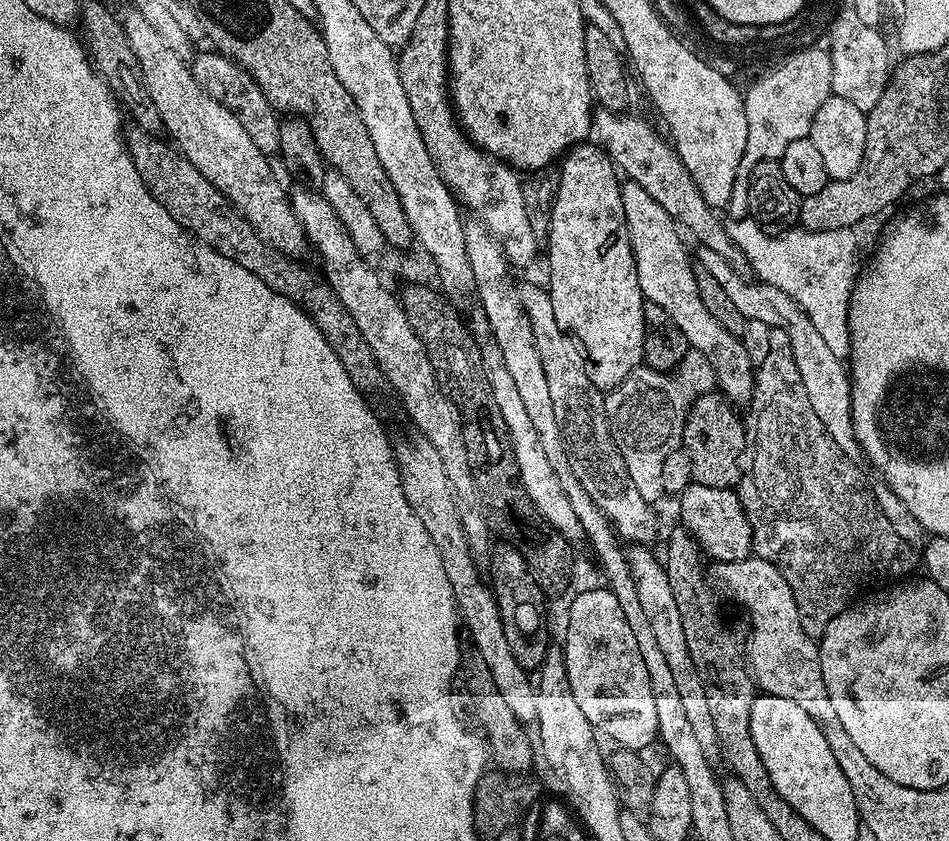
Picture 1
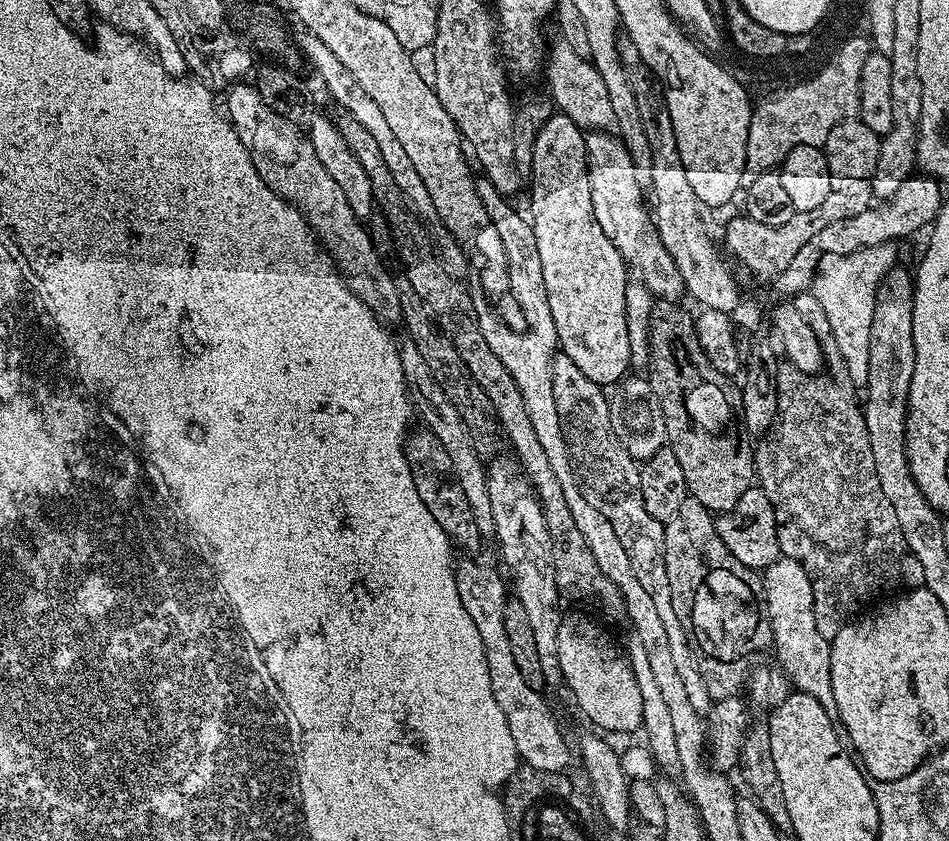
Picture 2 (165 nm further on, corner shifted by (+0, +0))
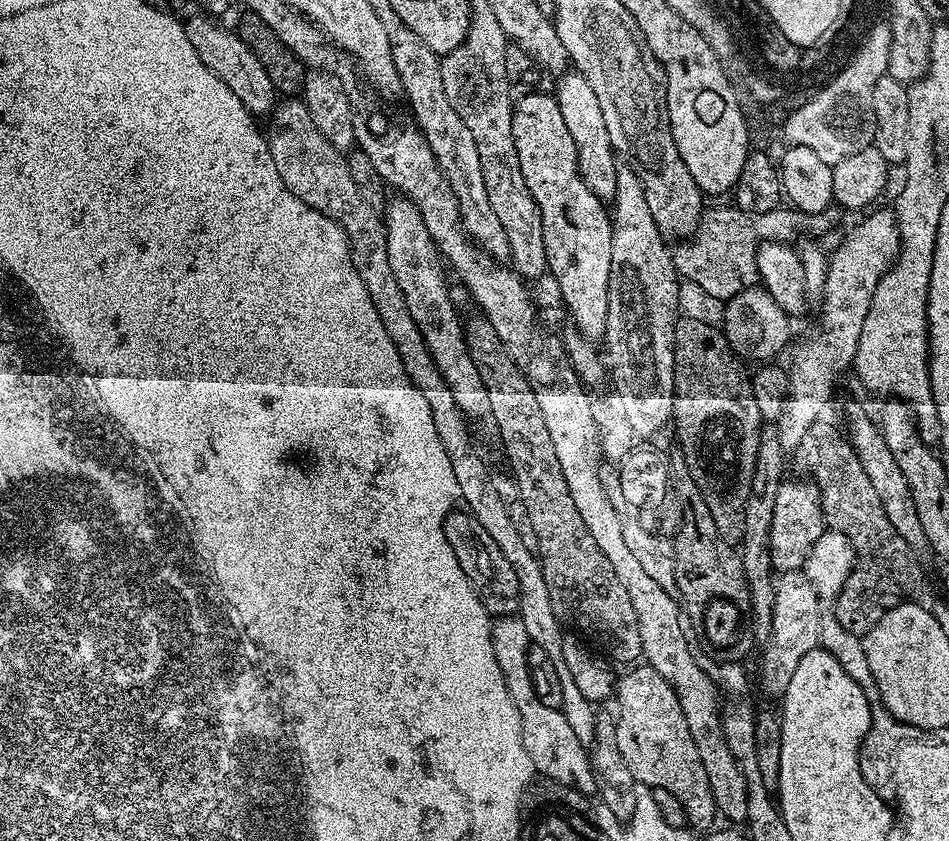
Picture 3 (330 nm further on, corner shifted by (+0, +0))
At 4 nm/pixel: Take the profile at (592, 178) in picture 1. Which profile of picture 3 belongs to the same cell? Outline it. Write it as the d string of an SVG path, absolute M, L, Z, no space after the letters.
M532 90L515 101L512 109L512 129L514 130L514 150L518 150L518 166L522 166L522 178L538 202L542 214L542 238L546 246L548 259L547 271L552 272L552 280L572 315L578 331L591 342L603 341L606 330L606 306L610 290L610 238L612 237L612 217L605 201L600 200L586 186L578 170L578 150L574 138L570 138L570 129L558 110L555 95L548 96L541 90Z

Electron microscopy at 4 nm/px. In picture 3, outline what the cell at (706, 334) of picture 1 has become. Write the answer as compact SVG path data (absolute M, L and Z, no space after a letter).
M565 71L557 80L560 81L556 84L554 95L558 102L558 110L562 110L562 118L570 129L570 138L574 138L574 146L578 150L580 177L600 200L611 201L616 185L618 156L612 151L610 130L606 130L606 118L602 115L602 106L598 102L598 97L590 87L590 82L580 72Z

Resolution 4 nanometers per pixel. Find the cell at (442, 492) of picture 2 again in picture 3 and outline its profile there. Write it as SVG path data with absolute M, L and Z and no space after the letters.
M467 510L449 512L444 520L444 533L446 542L450 542L450 550L454 550L454 558L458 558L458 566L462 566L462 574L466 574L468 585L474 590L478 602L482 602L489 617L513 615L519 606L517 575L490 534Z

